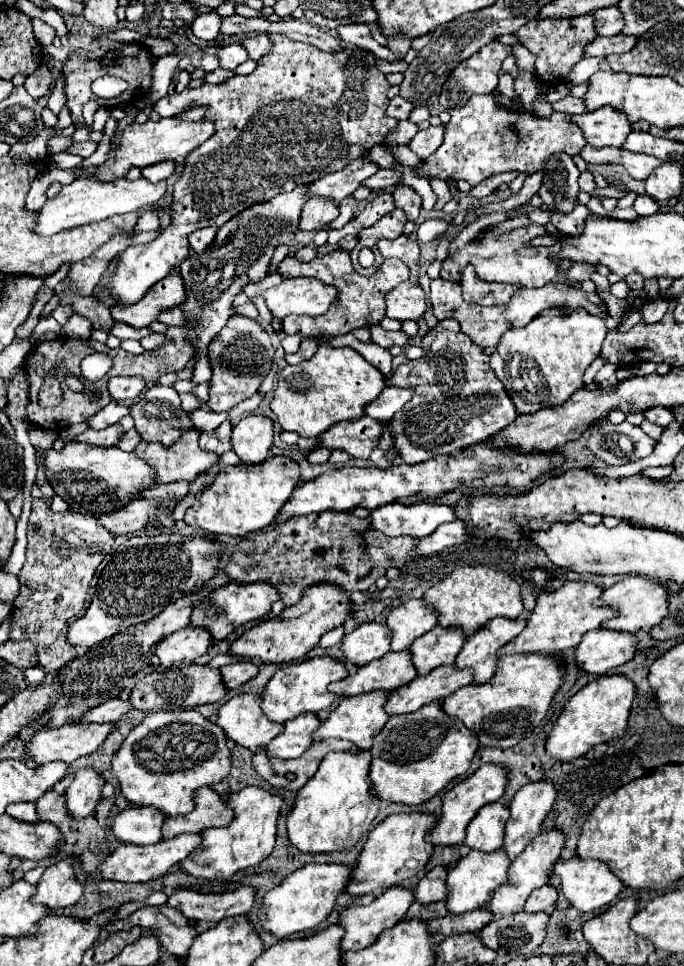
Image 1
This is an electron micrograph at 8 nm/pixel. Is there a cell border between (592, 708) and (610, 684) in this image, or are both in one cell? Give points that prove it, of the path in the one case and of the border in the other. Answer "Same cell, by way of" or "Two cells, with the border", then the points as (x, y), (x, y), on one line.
Same cell, by way of (605, 698)

